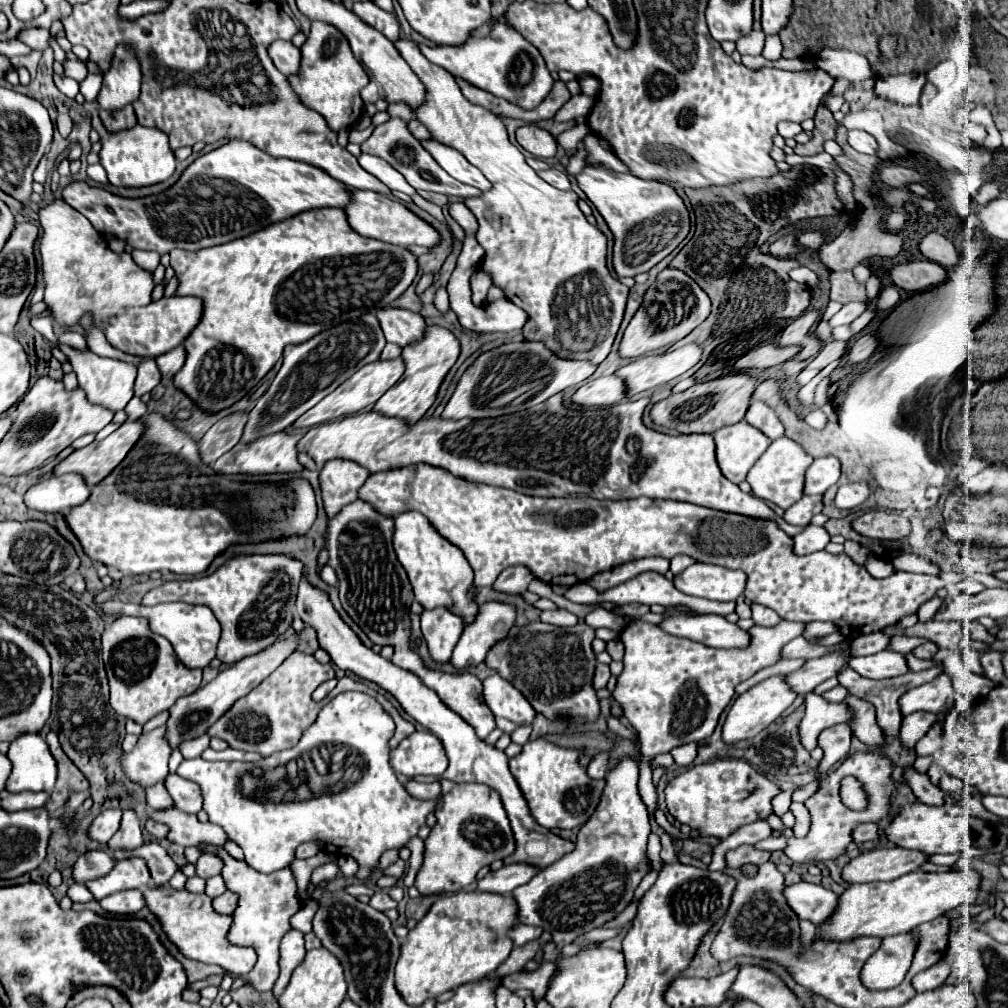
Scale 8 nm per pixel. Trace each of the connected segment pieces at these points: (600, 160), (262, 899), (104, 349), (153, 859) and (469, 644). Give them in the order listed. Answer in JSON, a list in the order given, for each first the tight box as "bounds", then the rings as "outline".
[{"bounds":[584,134,630,172],"outline":[[[588,134],[584,138],[584,144],[586,144],[586,150],[588,150],[588,162],[594,162],[594,164],[604,164],[608,168],[612,168],[614,172],[630,172],[622,166],[622,162],[608,150],[604,150],[600,144],[598,144],[598,138],[594,134]]]},{"bounds":[202,846,302,992],"outline":[[[204,846],[202,850],[222,856],[222,860],[224,860],[224,868],[222,868],[224,882],[226,882],[228,890],[240,894],[238,908],[234,912],[234,924],[232,924],[232,930],[228,932],[228,938],[236,946],[250,946],[250,948],[256,950],[258,962],[254,964],[248,978],[250,978],[250,982],[256,990],[262,990],[262,992],[272,990],[274,982],[278,980],[278,974],[280,974],[280,966],[278,966],[280,940],[290,930],[290,916],[296,914],[302,908],[300,900],[296,900],[294,874],[292,874],[290,868],[284,868],[284,870],[272,872],[272,874],[262,874],[262,872],[252,870],[246,862],[238,862],[232,856],[228,856],[224,848]]]},{"bounds":[82,316,142,364],"outline":[[[88,316],[86,318],[82,318],[82,328],[86,330],[86,340],[88,340],[88,348],[92,350],[92,352],[100,352],[102,356],[108,356],[108,358],[120,358],[120,360],[126,360],[126,362],[134,362],[134,364],[140,364],[140,360],[142,358],[136,358],[136,356],[128,356],[128,354],[124,354],[124,352],[120,352],[120,350],[114,350],[114,346],[110,346],[110,342],[104,338],[104,334],[100,332],[100,330],[96,330],[96,328],[92,328],[90,326],[90,320],[88,320]]]},{"bounds":[112,842,178,886],"outline":[[[148,842],[148,844],[140,846],[140,850],[132,850],[132,854],[124,854],[124,850],[114,850],[112,856],[116,860],[126,860],[126,858],[134,858],[134,856],[146,860],[146,866],[148,866],[150,876],[156,886],[166,886],[168,880],[178,870],[174,860],[168,856],[168,852],[158,842]]]},{"bounds":[452,602,516,668],"outline":[[[484,602],[478,608],[474,622],[470,622],[452,654],[456,668],[468,668],[480,664],[488,650],[504,640],[510,628],[516,624],[516,608],[504,602]]]}]

